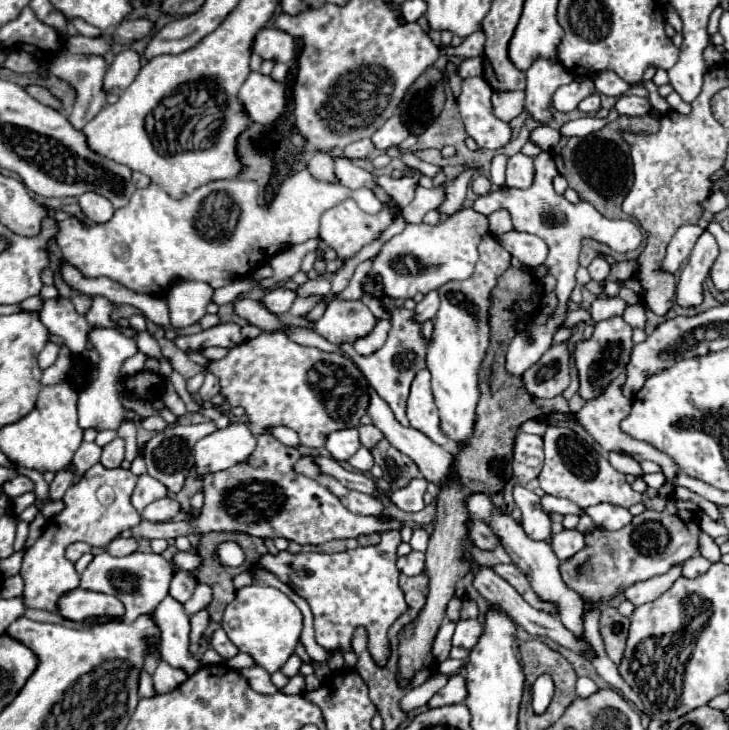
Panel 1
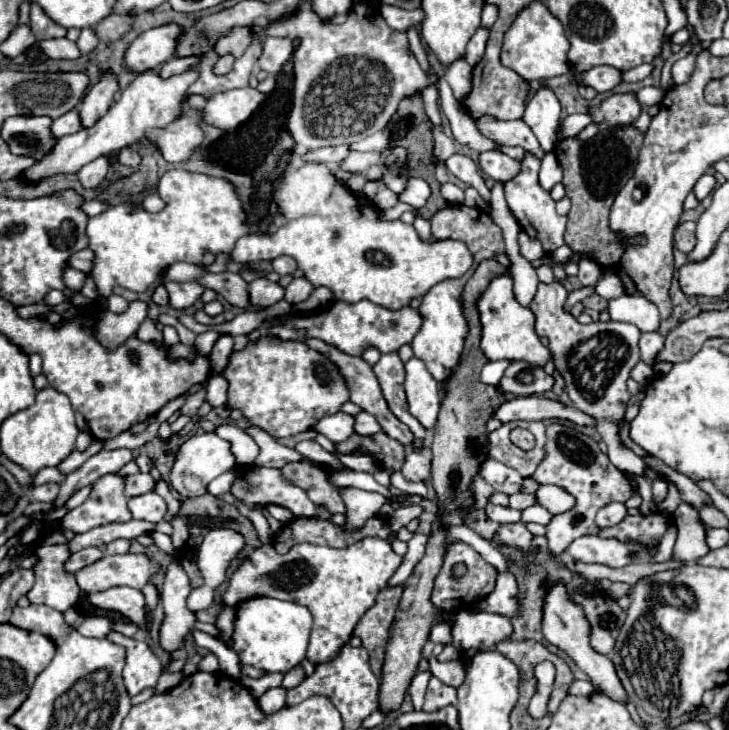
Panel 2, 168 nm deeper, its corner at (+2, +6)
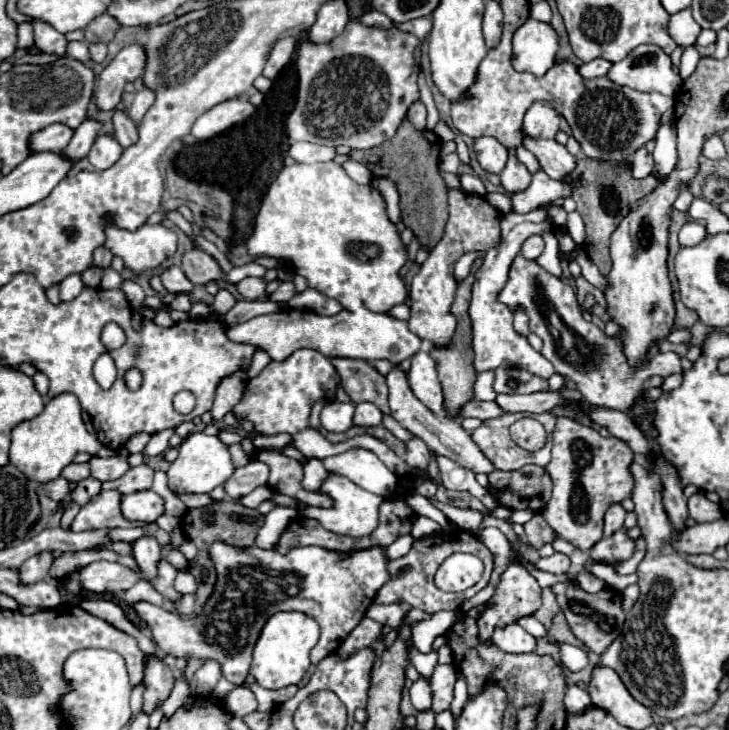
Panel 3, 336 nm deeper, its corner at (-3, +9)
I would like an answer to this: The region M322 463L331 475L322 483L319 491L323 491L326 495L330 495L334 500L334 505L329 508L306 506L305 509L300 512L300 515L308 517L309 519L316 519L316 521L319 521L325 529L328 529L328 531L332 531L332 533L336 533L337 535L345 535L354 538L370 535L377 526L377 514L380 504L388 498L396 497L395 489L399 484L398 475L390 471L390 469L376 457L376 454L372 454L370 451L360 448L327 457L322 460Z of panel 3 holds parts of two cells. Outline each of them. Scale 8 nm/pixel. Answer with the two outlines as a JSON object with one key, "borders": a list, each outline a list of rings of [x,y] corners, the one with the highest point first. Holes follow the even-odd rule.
{"borders":[[[[356,449],[327,457],[322,460],[330,474],[342,475],[365,491],[371,491],[384,498],[396,497],[398,475],[393,473],[368,450]]],[[[331,474],[322,483],[319,491],[323,491],[326,495],[330,495],[334,500],[334,505],[329,508],[319,508],[306,506],[300,512],[301,516],[309,519],[316,519],[325,529],[336,533],[337,535],[345,535],[354,538],[370,535],[377,526],[377,514],[380,504],[384,498],[371,491],[365,491],[363,487],[357,486],[356,483],[342,475]]]]}

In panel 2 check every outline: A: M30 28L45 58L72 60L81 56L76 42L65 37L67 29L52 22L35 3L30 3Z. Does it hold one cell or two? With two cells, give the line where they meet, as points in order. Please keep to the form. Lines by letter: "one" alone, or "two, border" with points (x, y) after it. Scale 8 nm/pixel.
A: two, border (64, 37), (47, 38), (37, 41)

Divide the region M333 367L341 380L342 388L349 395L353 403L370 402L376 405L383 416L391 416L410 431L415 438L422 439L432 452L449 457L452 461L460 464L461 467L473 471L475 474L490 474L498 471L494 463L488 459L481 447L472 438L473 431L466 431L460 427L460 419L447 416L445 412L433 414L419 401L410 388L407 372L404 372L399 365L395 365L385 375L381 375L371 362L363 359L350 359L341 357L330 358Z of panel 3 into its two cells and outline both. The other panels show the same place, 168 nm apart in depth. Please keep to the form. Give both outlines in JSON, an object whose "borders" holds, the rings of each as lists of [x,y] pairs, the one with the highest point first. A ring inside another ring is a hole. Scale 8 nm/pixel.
{"borders":[[[[332,357],[330,361],[353,403],[370,402],[380,409],[383,416],[391,414],[385,375],[381,375],[371,362],[341,357]]],[[[395,365],[385,376],[386,385],[389,390],[389,410],[391,416],[402,425],[407,431],[410,431],[415,438],[422,439],[432,452],[449,457],[452,461],[460,464],[461,467],[473,471],[475,474],[490,474],[498,471],[494,463],[488,459],[481,447],[474,442],[472,438],[473,431],[466,431],[460,427],[460,419],[454,419],[447,416],[445,412],[433,414],[419,401],[410,388],[407,372],[404,372],[399,365]]]]}

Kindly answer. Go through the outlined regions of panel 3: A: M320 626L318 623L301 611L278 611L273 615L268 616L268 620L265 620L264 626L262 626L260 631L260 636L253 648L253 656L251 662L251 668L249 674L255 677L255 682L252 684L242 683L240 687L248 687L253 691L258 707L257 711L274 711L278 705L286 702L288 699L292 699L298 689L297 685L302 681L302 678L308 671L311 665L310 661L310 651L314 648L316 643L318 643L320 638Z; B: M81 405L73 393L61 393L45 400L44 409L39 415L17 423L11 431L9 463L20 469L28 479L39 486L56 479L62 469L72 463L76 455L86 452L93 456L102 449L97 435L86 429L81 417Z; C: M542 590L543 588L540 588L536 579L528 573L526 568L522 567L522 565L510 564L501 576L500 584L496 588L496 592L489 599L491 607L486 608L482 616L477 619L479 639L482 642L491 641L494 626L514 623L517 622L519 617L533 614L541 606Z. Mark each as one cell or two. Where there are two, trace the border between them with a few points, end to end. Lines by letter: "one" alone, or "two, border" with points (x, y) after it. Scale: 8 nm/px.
A: two, border (255, 682), (269, 689), (289, 684), (296, 686)
B: one
C: one

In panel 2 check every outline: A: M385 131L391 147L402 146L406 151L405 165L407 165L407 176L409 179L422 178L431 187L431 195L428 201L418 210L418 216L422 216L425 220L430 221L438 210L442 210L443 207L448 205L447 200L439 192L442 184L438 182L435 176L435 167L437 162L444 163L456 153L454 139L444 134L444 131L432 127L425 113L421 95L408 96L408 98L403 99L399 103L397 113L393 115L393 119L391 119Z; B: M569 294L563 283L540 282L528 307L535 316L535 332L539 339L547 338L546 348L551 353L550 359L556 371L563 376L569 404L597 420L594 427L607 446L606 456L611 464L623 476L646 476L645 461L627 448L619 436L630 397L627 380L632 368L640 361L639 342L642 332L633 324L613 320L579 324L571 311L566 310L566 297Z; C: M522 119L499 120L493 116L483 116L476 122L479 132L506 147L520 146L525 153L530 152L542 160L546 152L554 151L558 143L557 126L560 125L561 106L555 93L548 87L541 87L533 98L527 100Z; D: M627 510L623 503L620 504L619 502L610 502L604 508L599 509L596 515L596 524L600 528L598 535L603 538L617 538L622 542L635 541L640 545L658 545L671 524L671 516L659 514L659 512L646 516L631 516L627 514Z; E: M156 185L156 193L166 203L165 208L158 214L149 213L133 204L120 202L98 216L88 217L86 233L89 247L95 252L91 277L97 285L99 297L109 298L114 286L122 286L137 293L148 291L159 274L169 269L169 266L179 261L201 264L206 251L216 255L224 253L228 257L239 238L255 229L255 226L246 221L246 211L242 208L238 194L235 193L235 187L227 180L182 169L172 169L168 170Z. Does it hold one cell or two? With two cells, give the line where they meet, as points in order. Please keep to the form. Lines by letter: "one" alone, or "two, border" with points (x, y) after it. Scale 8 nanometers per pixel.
A: two, border (432, 127), (430, 131), (433, 138), (433, 153), (438, 161)
B: one
C: two, border (522, 118), (530, 127), (536, 140), (546, 151)
D: two, border (627, 514), (614, 525), (600, 529)
E: one

